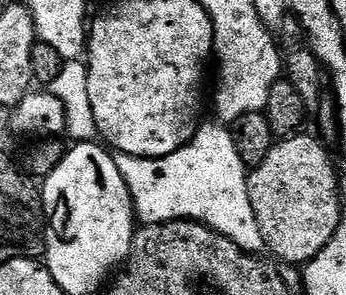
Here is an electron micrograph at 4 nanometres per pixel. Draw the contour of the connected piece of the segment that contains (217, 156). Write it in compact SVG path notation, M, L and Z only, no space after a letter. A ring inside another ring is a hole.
M213 122L207 127L206 124L199 126L198 132L194 134L194 140L181 147L176 153L168 153L168 157L141 159L122 155L118 159L118 168L130 190L130 198L134 201L137 218L146 225L171 223L174 219L193 219L236 241L245 251L265 252L266 242L260 233L260 225L256 221L256 213L252 209L252 201L248 193L248 168L238 152L235 132L221 122Z

